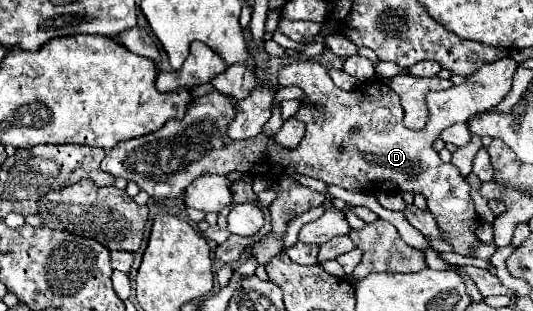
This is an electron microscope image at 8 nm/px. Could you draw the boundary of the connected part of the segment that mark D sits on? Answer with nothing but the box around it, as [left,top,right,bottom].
[102,58,516,266]

